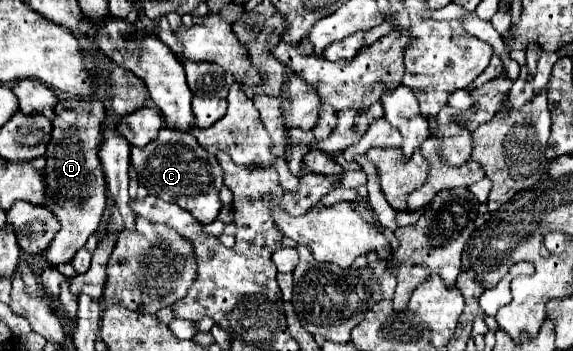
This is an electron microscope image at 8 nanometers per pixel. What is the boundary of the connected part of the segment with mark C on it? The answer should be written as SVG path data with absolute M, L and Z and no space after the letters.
M162 128L158 138L144 148L132 148L132 166L138 172L138 182L146 186L152 196L166 202L176 202L202 224L218 218L222 208L218 192L224 186L224 172L218 158L208 154L190 132Z

